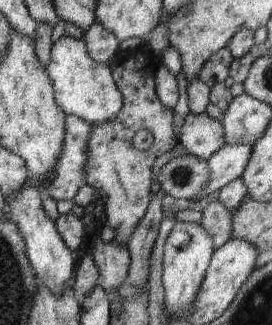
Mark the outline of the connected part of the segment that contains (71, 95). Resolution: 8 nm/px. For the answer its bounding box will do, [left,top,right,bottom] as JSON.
[45,35,123,125]

